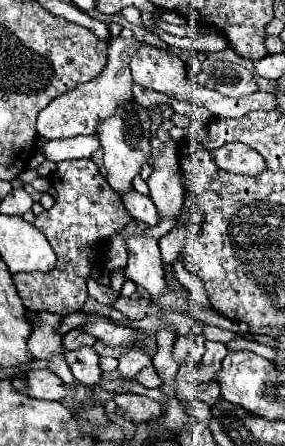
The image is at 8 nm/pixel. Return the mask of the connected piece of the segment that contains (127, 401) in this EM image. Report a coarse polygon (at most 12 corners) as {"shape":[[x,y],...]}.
{"shape":[[116,393],[114,401],[132,423],[160,415],[160,403],[144,395]]}

